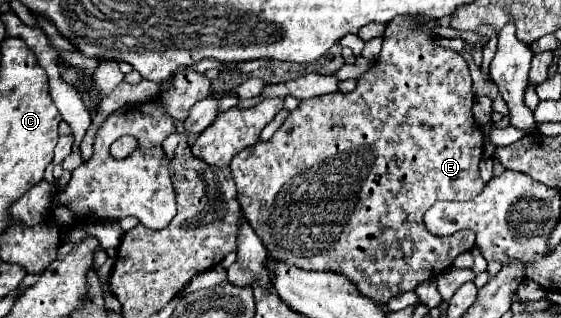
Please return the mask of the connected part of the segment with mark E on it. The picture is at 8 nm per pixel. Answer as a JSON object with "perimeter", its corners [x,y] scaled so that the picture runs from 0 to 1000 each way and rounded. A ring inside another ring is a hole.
{"perimeter":[[[706,50],[684,94],[684,145],[681,145],[677,176],[667,189],[667,208],[638,245],[635,277],[627,289],[620,289],[620,296],[595,289],[595,296],[578,296],[567,308],[538,314],[535,340],[517,352],[510,384],[492,409],[492,421],[478,447],[460,447],[414,497],[410,528],[414,528],[421,591],[424,591],[424,635],[435,660],[439,686],[446,692],[449,717],[456,723],[456,736],[463,742],[471,774],[478,780],[485,818],[506,824],[513,836],[531,836],[538,849],[588,849],[588,855],[613,862],[617,874],[624,874],[638,899],[638,912],[645,925],[652,925],[674,950],[692,950],[709,918],[738,912],[749,887],[781,868],[788,849],[806,836],[806,824],[816,799],[845,780],[848,748],[845,748],[841,723],[820,723],[806,742],[781,748],[781,742],[770,742],[752,698],[756,667],[777,629],[845,629],[863,591],[863,572],[852,541],[852,516],[856,516],[859,478],[863,478],[863,421],[841,365],[845,289],[841,289],[838,214],[820,164],[799,157],[799,151],[788,151],[777,138],[777,113],[770,107],[770,94],[777,82],[781,75],[774,63],[749,75],[745,57]]]}

